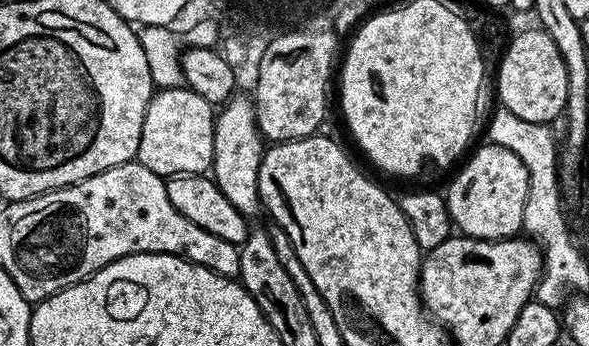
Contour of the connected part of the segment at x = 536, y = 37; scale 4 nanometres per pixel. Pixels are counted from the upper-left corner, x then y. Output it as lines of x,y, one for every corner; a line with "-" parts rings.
539,28
524,30
512,38
512,43
504,50
504,59
500,62
500,75
496,86
500,89
498,102
501,107
522,120
552,124
564,113
566,104
566,60
558,52
558,44

